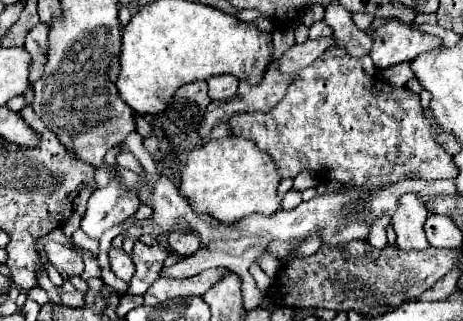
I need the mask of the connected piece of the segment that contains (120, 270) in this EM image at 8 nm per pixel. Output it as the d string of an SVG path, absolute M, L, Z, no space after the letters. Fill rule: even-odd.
M116 247L110 249L110 267L112 267L114 275L126 283L134 275L134 263L132 263L130 255L124 253L124 249L116 249Z

